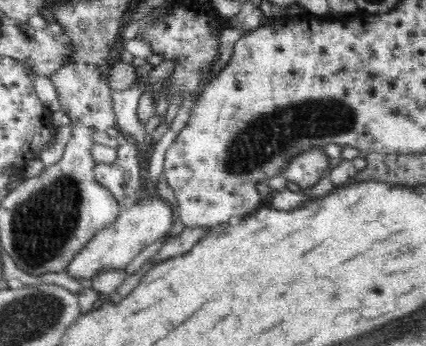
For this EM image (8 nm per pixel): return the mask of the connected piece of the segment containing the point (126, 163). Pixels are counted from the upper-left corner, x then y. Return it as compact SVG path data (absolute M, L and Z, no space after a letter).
M130 140L118 148L118 160L114 164L94 162L96 180L115 196L122 209L134 204L143 188L148 186L136 158L137 146L135 140Z

